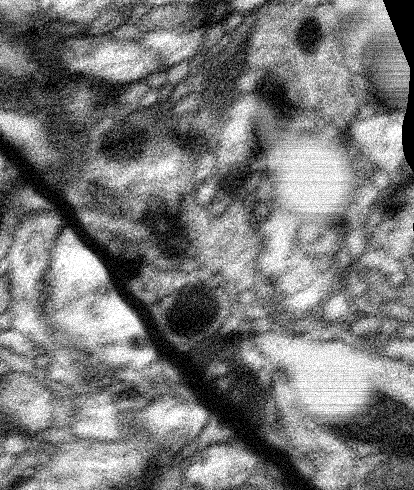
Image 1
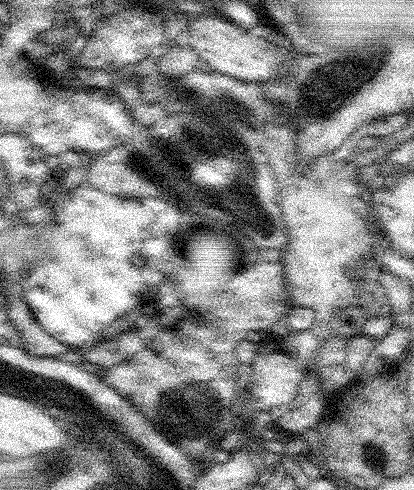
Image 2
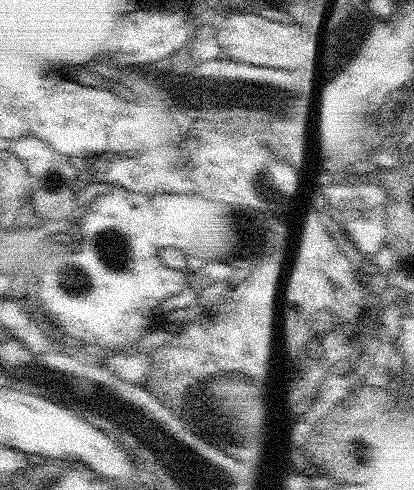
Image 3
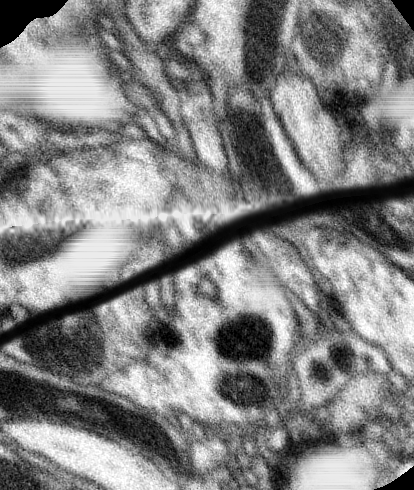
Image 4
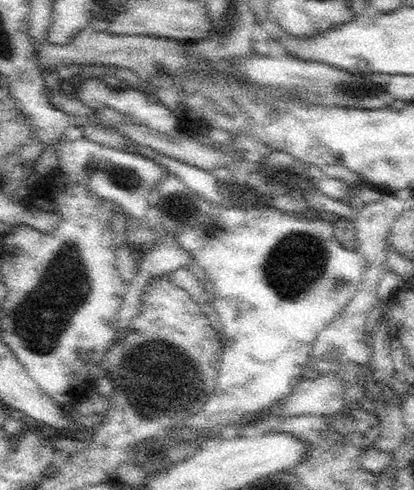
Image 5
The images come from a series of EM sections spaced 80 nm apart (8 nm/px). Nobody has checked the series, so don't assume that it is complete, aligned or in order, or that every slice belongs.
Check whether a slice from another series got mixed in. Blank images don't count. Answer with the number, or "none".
none

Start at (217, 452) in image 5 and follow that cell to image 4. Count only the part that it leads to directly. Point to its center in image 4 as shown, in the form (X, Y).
(144, 489)

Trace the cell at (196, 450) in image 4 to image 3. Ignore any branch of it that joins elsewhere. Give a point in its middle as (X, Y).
(7, 315)

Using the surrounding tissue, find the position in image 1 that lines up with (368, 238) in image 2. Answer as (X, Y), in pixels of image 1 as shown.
(336, 251)

